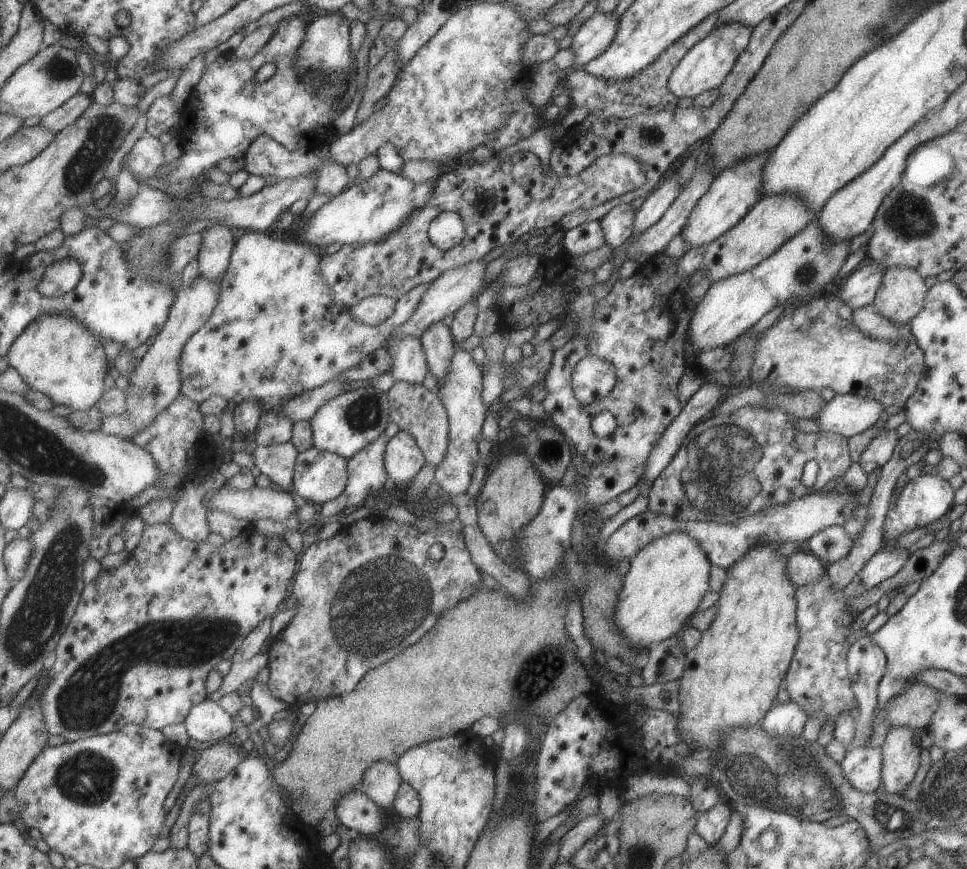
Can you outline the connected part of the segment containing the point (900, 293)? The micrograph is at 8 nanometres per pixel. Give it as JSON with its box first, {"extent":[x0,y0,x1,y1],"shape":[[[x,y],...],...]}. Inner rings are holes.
{"extent":[873,266,927,324],"shape":[[[909,266],[886,267],[873,306],[895,324],[909,324],[924,306],[927,288],[917,270]]]}

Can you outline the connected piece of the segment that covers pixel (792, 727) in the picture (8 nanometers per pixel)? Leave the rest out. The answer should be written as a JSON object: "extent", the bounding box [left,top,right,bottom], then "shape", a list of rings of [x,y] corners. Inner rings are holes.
{"extent":[760,700,807,736],"shape":[[[789,700],[786,704],[775,703],[760,721],[763,732],[769,736],[799,736],[807,721],[807,714],[799,704]]]}

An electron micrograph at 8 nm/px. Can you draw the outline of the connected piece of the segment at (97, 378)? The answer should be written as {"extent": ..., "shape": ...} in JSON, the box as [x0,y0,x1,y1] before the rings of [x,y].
{"extent":[5,314,109,412],"shape":[[[61,314],[41,316],[29,324],[12,344],[5,363],[17,371],[31,390],[45,394],[54,405],[79,412],[97,404],[103,395],[103,378],[109,370],[102,342],[97,336],[85,326],[79,326],[77,320]]]}

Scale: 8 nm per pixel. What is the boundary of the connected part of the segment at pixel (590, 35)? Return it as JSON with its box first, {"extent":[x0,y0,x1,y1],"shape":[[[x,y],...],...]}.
{"extent":[568,13,618,66],"shape":[[[595,13],[585,20],[574,33],[568,52],[573,54],[572,64],[583,66],[602,54],[617,32],[618,18],[611,13]]]}

